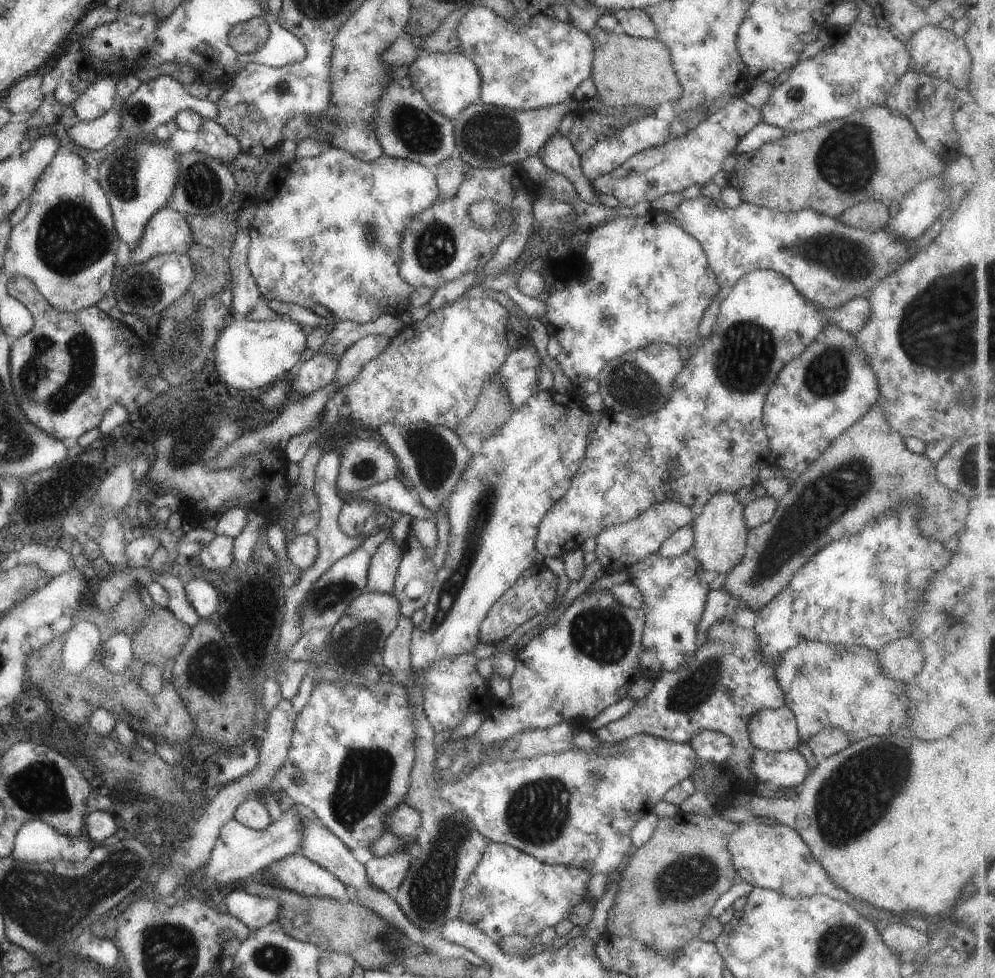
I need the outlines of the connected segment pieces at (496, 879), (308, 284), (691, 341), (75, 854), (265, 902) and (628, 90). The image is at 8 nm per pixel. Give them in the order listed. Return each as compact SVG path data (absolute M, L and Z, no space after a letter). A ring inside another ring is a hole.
M488 842L481 860L471 876L467 878L467 884L463 888L463 900L458 920L463 920L472 926L477 926L485 936L491 938L495 944L511 934L523 934L531 938L535 945L539 944L537 935L544 928L554 927L559 921L567 919L571 908L579 904L585 892L585 882L592 874L587 870L568 865L549 865L538 862L535 858L516 850L514 847L495 842Z
M329 147L324 152L311 158L297 158L289 161L285 165L279 165L273 172L267 188L260 197L261 200L256 205L256 210L249 224L247 232L250 242L245 254L245 266L249 272L249 278L256 284L259 295L265 302L275 300L285 304L296 304L305 309L314 305L324 306L337 321L353 321L357 323L372 322L381 315L399 316L410 308L409 298L414 288L407 285L397 272L397 262L399 262L399 244L401 244L401 232L407 228L407 222L419 214L421 210L429 208L437 200L437 180L435 180L434 168L427 168L419 162L407 161L387 157L381 154L379 158L371 162L359 161L345 150Z
M670 212L643 220L615 217L587 231L585 252L579 256L579 264L567 259L558 261L556 274L564 278L564 286L545 300L544 320L539 318L548 337L555 338L561 346L554 358L571 385L579 388L582 382L595 380L605 362L637 348L641 350L647 344L667 344L675 349L697 346L700 343L697 326L718 289L699 242L673 222Z
M41 820L23 822L15 832L12 850L8 858L15 862L44 862L65 860L78 862L84 860L92 847L84 835L71 838L59 834Z
M228 891L224 899L227 913L247 926L250 932L276 921L279 914L278 902L273 898L250 895L243 891Z
M596 25L587 33L593 46L593 58L591 71L588 78L594 83L595 97L607 107L635 106L643 110L651 110L653 113L660 106L671 104L681 98L681 88L674 77L671 68L669 50L655 39L637 38L625 35L620 31L608 32L601 30Z

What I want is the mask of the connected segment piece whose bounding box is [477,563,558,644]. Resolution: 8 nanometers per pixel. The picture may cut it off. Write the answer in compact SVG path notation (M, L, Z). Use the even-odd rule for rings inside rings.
M543 563L529 566L529 568L523 570L523 573L519 574L519 578L513 582L511 588L493 602L485 618L481 620L477 640L484 644L497 644L521 626L523 622L527 622L534 616L542 614L549 607L551 608L556 598L557 584L557 576Z

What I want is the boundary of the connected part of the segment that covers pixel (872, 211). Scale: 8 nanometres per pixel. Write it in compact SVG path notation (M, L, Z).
M878 201L861 202L841 212L836 220L857 230L875 232L884 228L888 222L890 217L887 208Z

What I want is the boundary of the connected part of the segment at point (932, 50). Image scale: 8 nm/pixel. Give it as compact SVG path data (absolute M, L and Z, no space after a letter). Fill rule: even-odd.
M923 26L904 43L909 56L909 69L940 80L943 80L959 92L967 88L967 74L969 74L970 58L964 41L957 34L949 30L941 30L933 26Z

